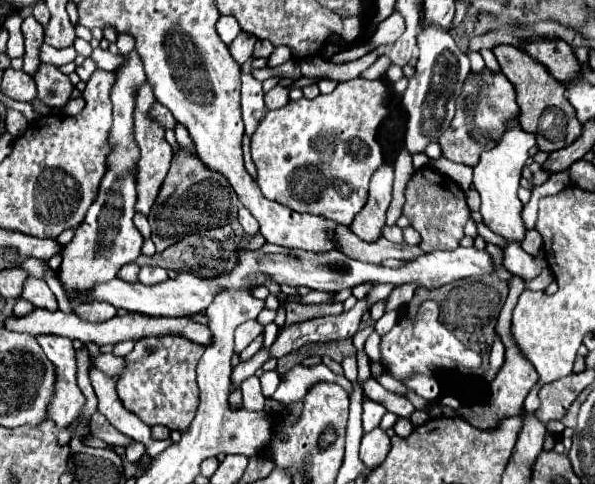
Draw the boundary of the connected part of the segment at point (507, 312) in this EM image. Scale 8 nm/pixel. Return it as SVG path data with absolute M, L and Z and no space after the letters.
M514 277L512 283L510 283L508 299L506 299L506 303L502 307L502 313L500 313L500 319L498 319L498 325L496 325L496 331L498 331L504 347L506 347L506 361L500 367L500 371L494 377L494 381L490 383L490 399L488 399L488 403L486 405L474 405L474 407L462 407L462 409L458 409L458 415L466 417L472 425L476 425L480 429L490 429L490 427L494 427L504 417L520 415L520 411L524 411L524 399L528 397L528 393L532 391L532 387L538 383L538 371L534 369L534 365L530 365L530 361L524 357L524 353L520 353L520 349L516 347L516 343L512 339L512 333L510 333L510 317L512 317L514 305L518 303L518 297L522 295L522 291L524 291L522 279Z

